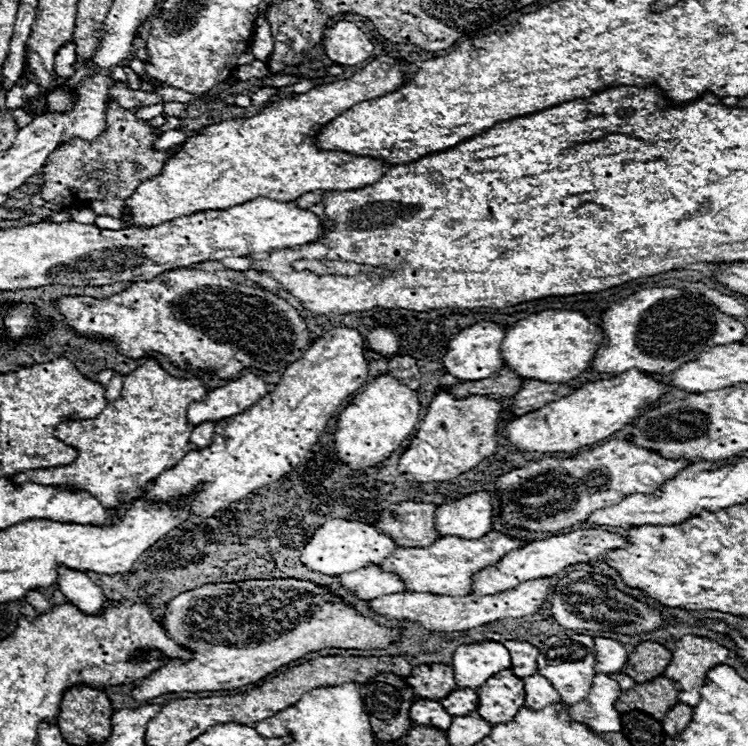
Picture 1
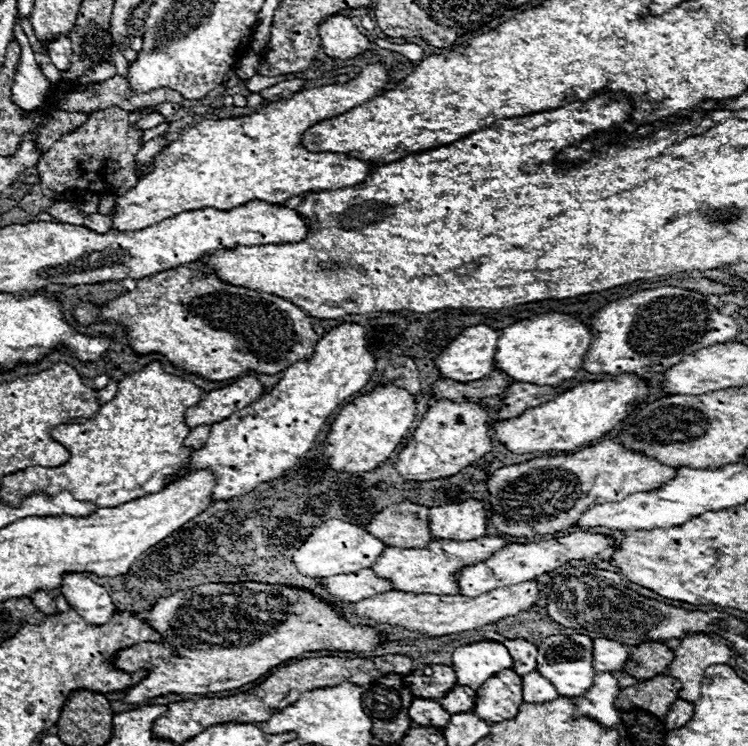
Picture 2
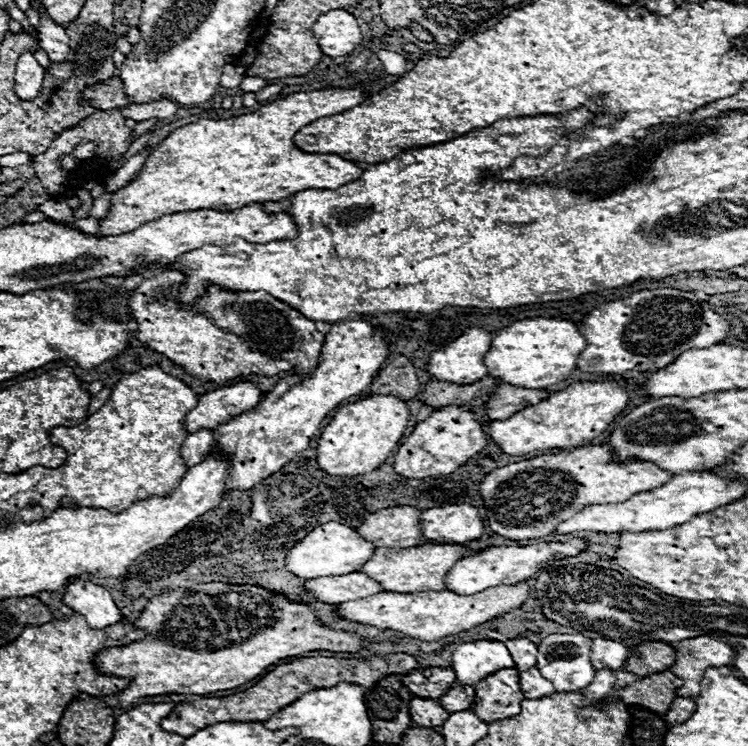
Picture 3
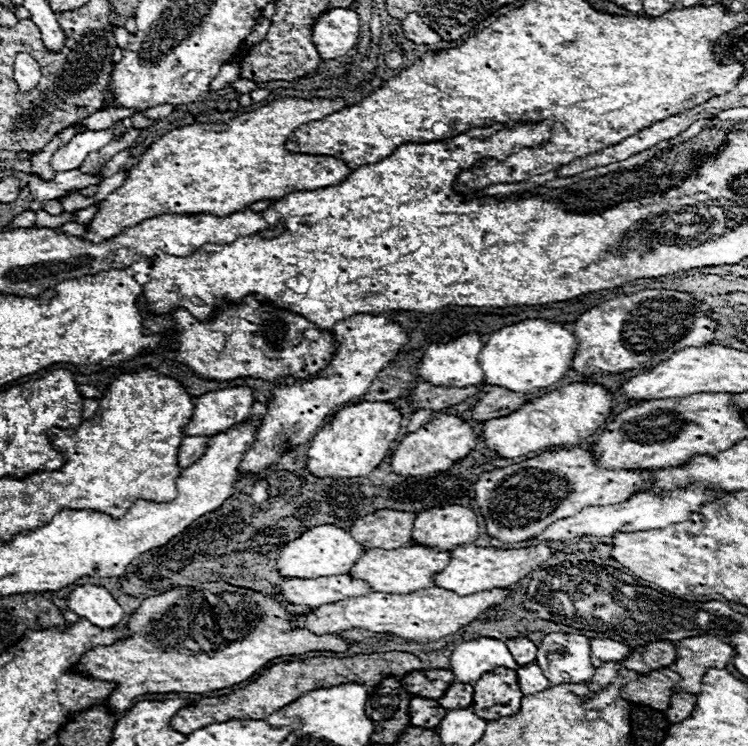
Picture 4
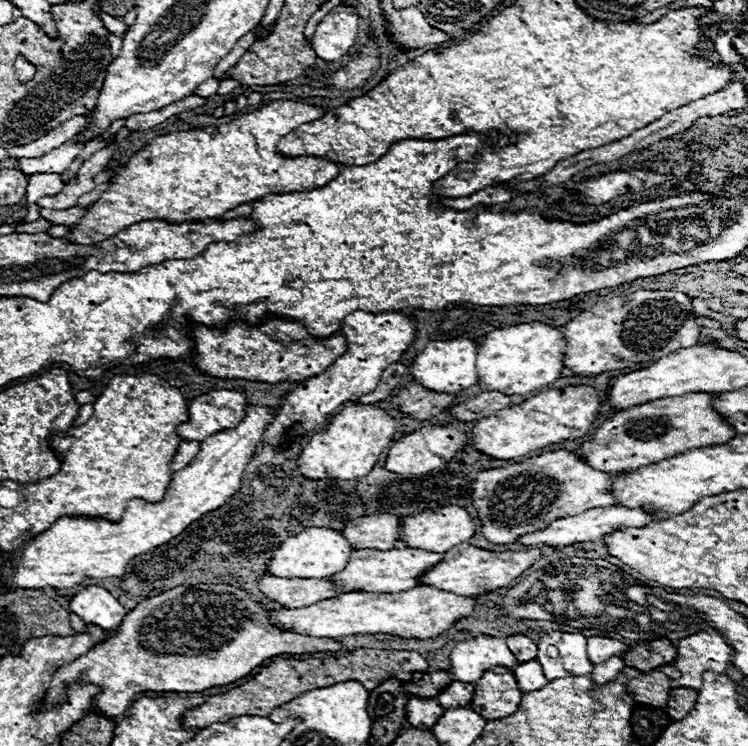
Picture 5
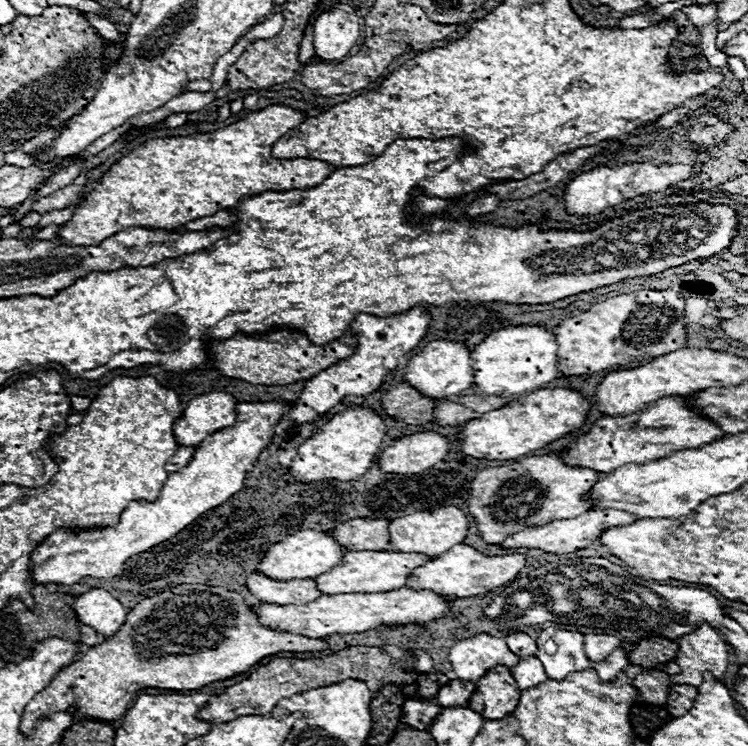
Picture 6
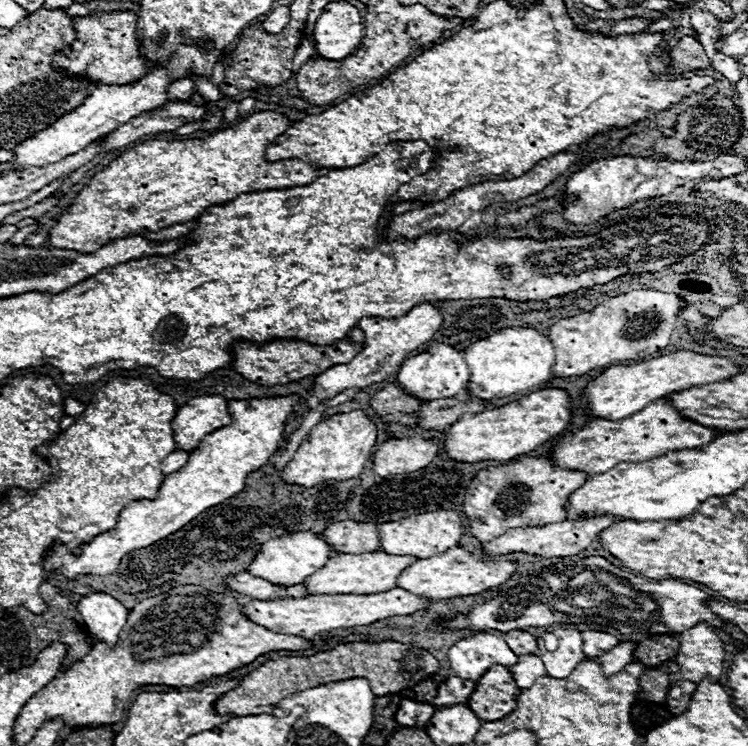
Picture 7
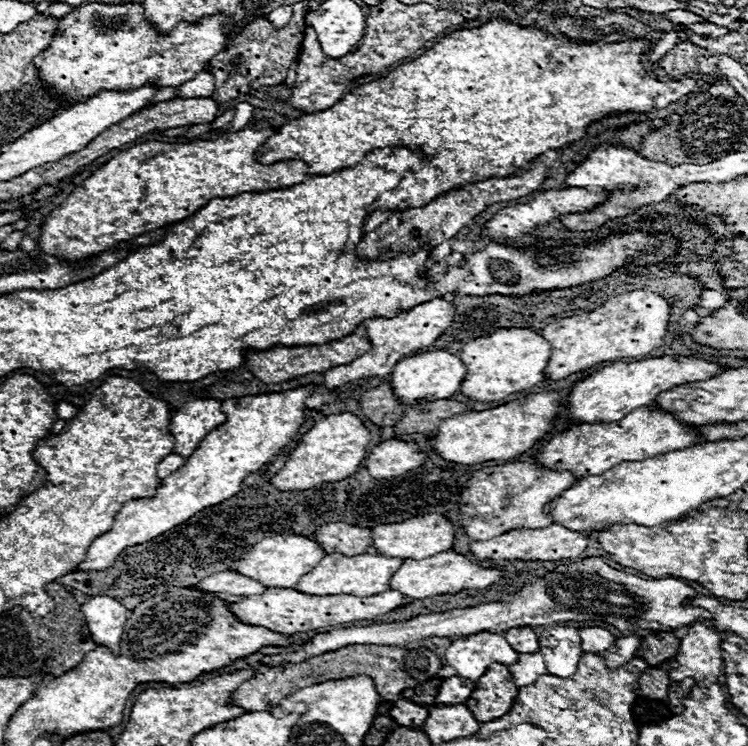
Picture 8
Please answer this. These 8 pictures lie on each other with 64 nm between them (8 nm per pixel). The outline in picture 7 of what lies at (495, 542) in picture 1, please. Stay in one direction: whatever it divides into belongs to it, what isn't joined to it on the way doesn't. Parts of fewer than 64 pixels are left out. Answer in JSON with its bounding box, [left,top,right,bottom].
[302,552,412,594]

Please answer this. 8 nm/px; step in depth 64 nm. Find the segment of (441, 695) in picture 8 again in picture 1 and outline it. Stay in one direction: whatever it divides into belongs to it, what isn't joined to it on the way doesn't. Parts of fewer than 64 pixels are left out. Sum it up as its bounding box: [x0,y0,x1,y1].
[440,688,478,716]

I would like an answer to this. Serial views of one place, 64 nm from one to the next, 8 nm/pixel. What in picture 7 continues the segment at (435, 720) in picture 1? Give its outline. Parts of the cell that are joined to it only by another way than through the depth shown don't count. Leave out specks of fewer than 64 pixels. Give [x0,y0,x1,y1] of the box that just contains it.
[394,700,436,728]

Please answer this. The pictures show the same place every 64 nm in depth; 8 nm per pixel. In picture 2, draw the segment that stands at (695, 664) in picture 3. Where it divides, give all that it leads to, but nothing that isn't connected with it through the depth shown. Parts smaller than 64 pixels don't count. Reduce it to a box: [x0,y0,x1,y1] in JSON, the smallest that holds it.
[666,634,732,702]

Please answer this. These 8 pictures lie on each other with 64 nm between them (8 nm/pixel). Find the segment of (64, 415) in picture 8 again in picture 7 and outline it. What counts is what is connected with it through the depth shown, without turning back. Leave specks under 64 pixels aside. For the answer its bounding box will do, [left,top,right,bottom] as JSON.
[64,398,86,416]

